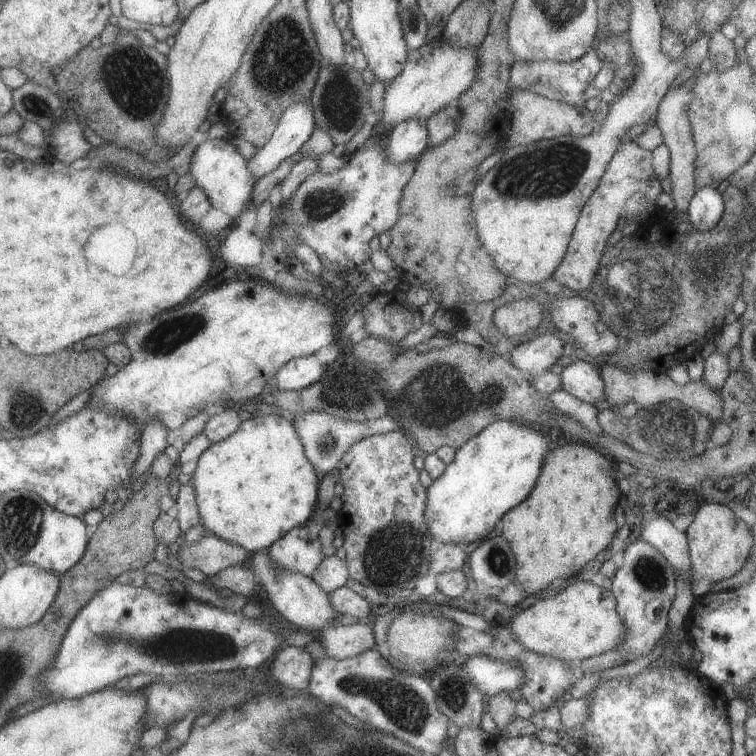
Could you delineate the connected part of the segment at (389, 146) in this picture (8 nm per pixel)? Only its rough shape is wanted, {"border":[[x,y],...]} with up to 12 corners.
{"border":[[425,118],[391,126],[389,162],[417,160],[429,146]]}

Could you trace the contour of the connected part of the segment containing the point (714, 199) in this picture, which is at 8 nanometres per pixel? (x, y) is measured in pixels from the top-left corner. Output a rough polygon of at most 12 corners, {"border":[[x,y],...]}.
{"border":[[709,186],[693,193],[688,221],[701,232],[723,211],[721,193]]}

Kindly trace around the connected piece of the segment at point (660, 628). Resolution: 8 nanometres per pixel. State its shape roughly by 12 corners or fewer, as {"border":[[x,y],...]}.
{"border":[[637,538],[611,578],[623,662],[659,644],[673,570]]}

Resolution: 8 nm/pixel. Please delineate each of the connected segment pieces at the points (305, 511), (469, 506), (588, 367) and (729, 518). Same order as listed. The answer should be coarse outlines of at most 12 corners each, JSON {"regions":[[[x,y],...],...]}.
{"regions":[[[265,413],[198,456],[204,530],[250,554],[312,517],[320,479]],[[495,421],[426,488],[441,544],[483,540],[529,496],[545,433]],[[576,359],[563,367],[561,389],[599,409],[600,370]],[[699,506],[684,533],[695,597],[737,574],[753,544],[729,506]]]}

